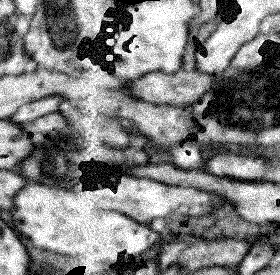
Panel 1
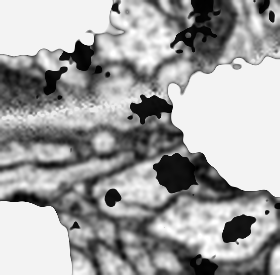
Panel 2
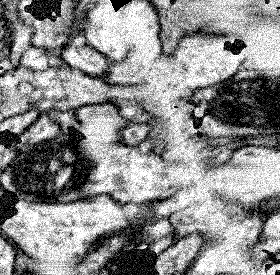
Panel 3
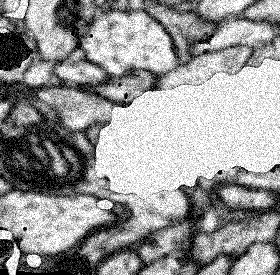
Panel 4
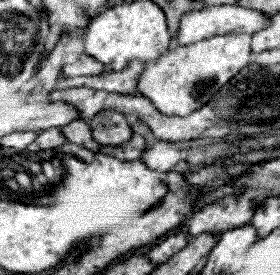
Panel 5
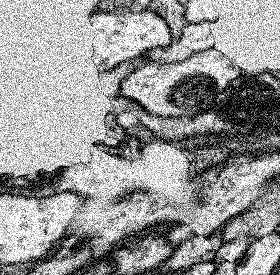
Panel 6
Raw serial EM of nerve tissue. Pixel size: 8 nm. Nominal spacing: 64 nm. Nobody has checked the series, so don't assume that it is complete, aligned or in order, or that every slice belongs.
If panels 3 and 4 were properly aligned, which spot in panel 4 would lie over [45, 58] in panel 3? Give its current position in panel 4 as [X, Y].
[46, 76]

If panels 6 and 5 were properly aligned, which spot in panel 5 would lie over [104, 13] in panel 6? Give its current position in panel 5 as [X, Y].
[106, 7]

